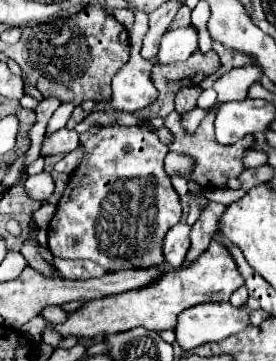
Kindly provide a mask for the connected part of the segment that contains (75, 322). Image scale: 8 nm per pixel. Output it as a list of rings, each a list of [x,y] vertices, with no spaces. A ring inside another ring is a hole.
[[[218,239],[210,241],[210,247],[190,265],[190,267],[178,267],[166,271],[156,285],[148,285],[146,289],[136,289],[130,293],[120,293],[114,297],[100,297],[86,301],[78,311],[70,313],[64,323],[52,325],[54,331],[58,331],[62,337],[74,335],[74,337],[96,337],[96,335],[114,335],[122,331],[130,331],[134,327],[144,327],[152,331],[166,331],[174,329],[176,317],[198,303],[224,303],[230,299],[230,295],[244,285],[244,279],[240,277],[240,271],[236,267],[236,261],[230,251],[226,251]]]

